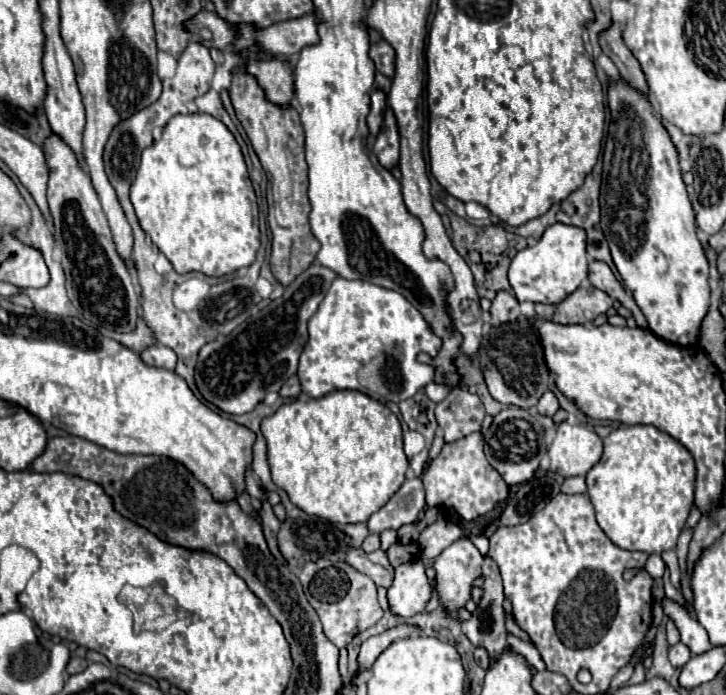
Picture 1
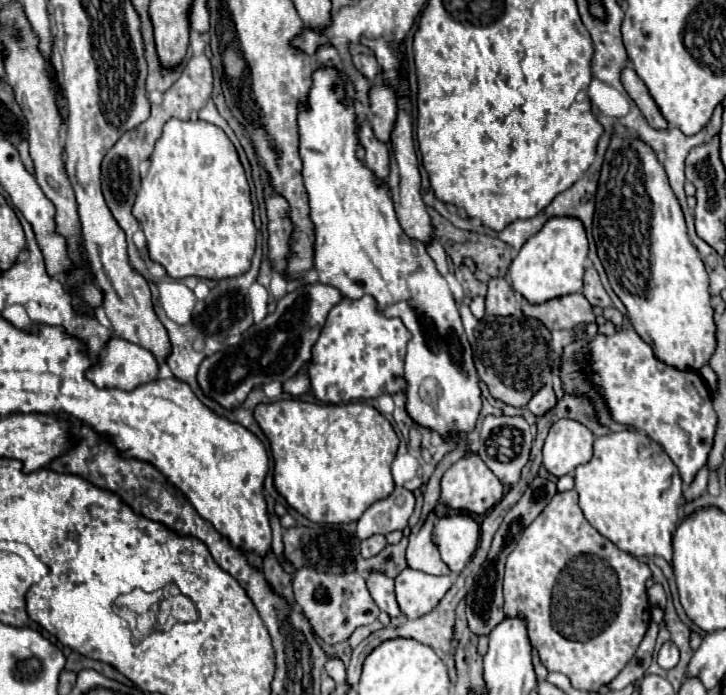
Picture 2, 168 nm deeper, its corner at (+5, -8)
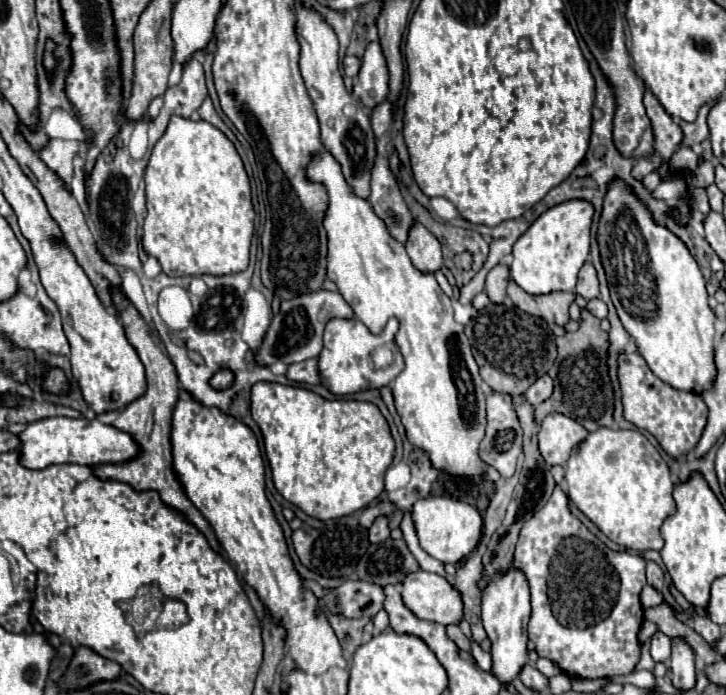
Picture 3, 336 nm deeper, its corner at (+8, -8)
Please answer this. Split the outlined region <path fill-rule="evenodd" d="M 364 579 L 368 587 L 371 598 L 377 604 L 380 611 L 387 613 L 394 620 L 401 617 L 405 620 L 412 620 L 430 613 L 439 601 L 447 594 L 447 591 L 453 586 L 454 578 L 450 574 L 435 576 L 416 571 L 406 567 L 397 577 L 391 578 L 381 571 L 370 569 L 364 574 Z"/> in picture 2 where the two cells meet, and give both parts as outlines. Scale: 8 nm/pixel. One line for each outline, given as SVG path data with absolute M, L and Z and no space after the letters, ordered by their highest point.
M406 567L394 578L397 606L403 619L412 620L430 613L453 586L450 574L435 576Z
M370 569L364 574L364 579L369 594L371 594L371 598L373 598L380 611L387 613L394 620L401 619L401 610L397 606L395 596L394 578L388 577L381 571Z

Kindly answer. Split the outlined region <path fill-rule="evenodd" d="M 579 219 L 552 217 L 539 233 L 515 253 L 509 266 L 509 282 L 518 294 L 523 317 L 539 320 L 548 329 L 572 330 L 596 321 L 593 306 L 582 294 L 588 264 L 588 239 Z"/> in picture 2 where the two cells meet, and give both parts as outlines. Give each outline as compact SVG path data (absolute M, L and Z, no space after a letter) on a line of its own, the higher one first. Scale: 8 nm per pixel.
M552 217L539 233L515 253L509 266L509 282L519 299L541 305L572 293L582 292L583 276L588 264L588 239L579 219Z
M582 292L565 295L551 301L532 305L521 299L520 313L523 307L523 317L539 320L548 329L572 330L579 325L588 325L596 321L593 306L583 296Z

